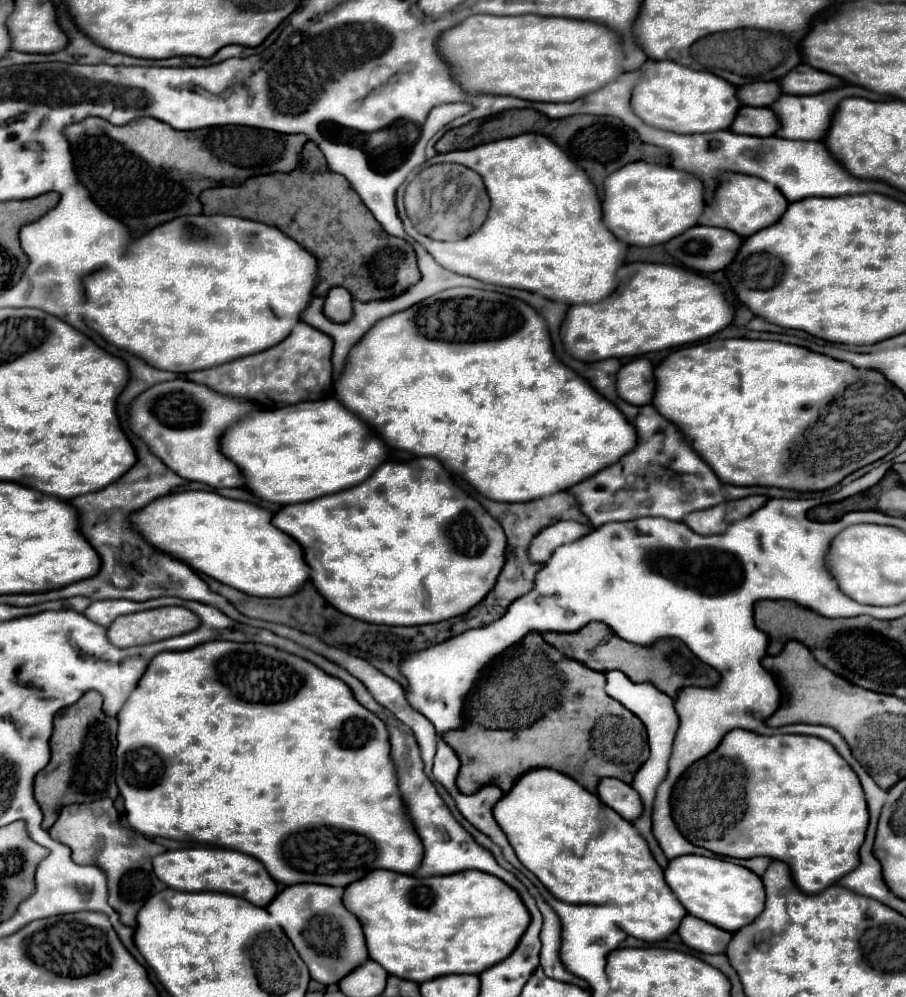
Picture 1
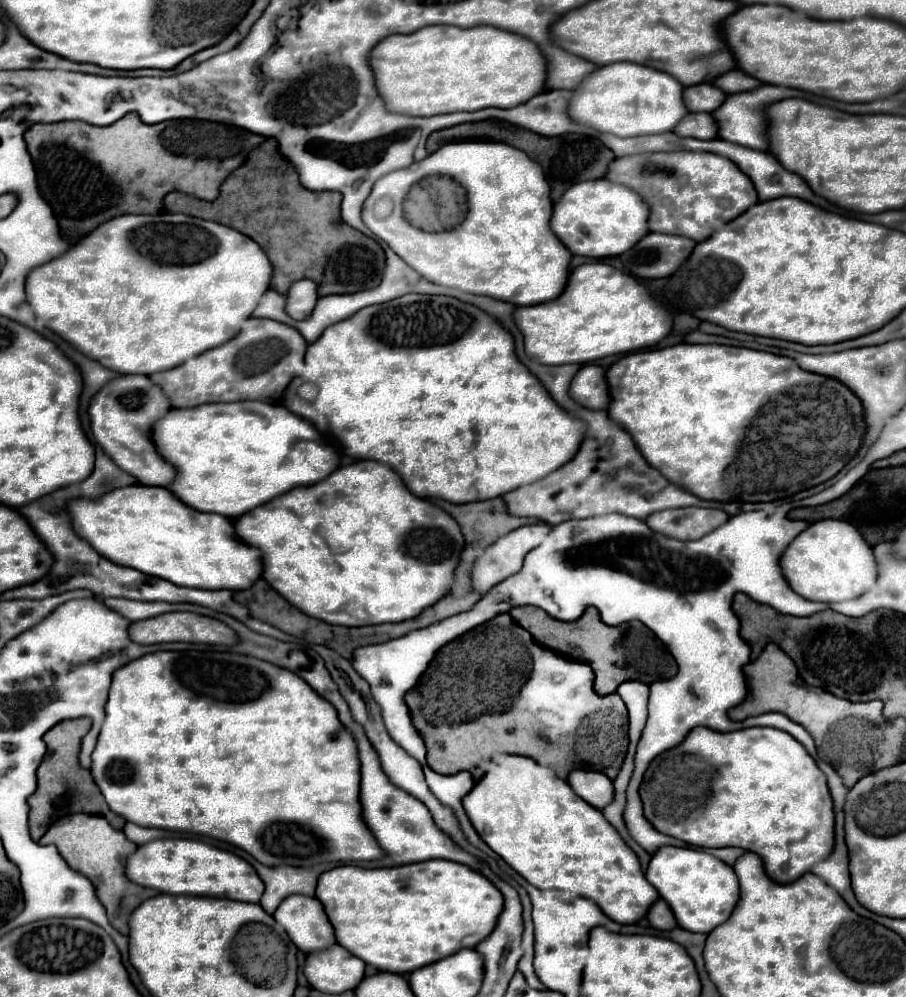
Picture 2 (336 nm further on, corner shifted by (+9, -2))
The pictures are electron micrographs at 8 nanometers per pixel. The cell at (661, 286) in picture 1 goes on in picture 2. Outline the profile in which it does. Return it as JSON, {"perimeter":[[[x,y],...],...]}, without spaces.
{"perimeter":[[[584,263],[570,273],[562,297],[514,311],[524,333],[526,355],[542,365],[592,363],[608,355],[624,355],[654,347],[672,331],[672,313],[634,275],[606,263]]]}

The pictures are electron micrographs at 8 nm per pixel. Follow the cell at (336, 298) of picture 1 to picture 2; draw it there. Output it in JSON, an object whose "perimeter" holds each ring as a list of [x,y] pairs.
{"perimeter":[[[310,279],[296,281],[288,291],[286,313],[292,319],[308,319],[318,303],[318,285]]]}

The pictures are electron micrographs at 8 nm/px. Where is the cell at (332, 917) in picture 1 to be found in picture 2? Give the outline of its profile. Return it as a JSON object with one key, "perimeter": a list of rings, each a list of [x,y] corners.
{"perimeter":[[[286,897],[286,901],[278,905],[274,919],[284,927],[292,943],[306,955],[328,949],[336,943],[334,927],[316,897]]]}

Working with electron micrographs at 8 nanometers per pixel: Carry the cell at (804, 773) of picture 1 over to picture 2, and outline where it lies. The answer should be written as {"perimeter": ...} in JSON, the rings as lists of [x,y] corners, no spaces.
{"perimeter":[[[708,727],[692,729],[692,733],[676,749],[670,749],[652,761],[652,765],[644,775],[640,795],[644,801],[644,815],[654,825],[656,831],[676,837],[694,847],[740,847],[758,853],[766,865],[766,873],[778,883],[796,881],[804,873],[810,873],[816,863],[824,861],[834,851],[834,801],[826,785],[826,775],[818,769],[816,761],[806,753],[806,749],[798,741],[794,741],[794,737],[790,737],[790,733],[774,727],[752,727],[752,729],[730,731],[730,733],[720,733]]]}

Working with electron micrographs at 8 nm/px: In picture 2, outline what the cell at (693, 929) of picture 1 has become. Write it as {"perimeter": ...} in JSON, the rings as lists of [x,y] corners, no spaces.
{"perimeter":[[[662,899],[656,901],[656,903],[650,907],[650,911],[648,911],[646,917],[648,917],[650,925],[652,925],[654,929],[658,929],[658,931],[670,931],[670,929],[678,927],[678,923],[676,923],[670,907],[668,907],[666,901],[662,901]]]}

